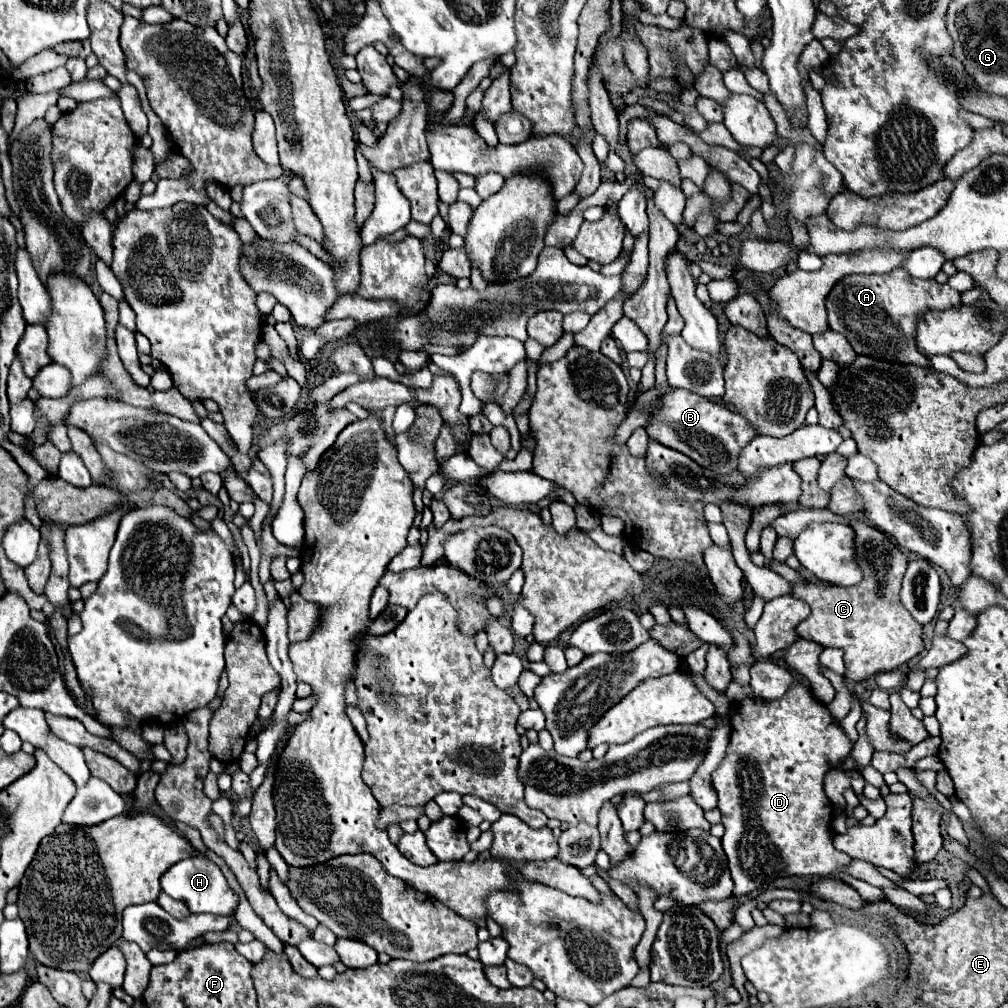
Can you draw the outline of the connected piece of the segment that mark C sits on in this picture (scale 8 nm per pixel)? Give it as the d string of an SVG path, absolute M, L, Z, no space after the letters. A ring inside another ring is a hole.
M850 520L850 526L856 534L856 564L862 568L862 582L844 588L802 578L792 582L792 596L810 606L810 616L796 626L796 634L820 646L844 650L848 678L862 682L878 672L890 672L910 662L924 650L924 642L922 626L900 602L900 584L908 566L906 554L878 528L862 520Z

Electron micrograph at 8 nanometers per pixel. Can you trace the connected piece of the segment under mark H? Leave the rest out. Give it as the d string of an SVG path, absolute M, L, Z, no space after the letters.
M194 854L188 860L180 860L178 864L174 864L172 868L168 868L162 874L162 890L174 898L174 900L182 900L186 902L186 906L194 912L194 914L230 914L238 902L236 892L228 886L224 874L220 872L220 868L206 856L202 854Z

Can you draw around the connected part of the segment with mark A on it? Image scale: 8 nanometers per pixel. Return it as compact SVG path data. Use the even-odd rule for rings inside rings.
M892 270L886 274L852 274L844 276L826 298L828 326L848 338L856 354L896 360L900 364L930 366L928 358L916 348L914 326L916 316L926 310L946 310L958 306L960 292L950 284L938 284L936 280L912 278L906 272Z

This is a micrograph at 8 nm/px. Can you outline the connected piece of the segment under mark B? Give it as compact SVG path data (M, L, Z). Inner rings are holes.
M672 388L666 396L662 396L662 406L650 418L646 432L662 446L678 450L696 464L712 468L720 474L736 470L740 448L756 436L756 432L752 432L752 428L748 428L748 424L744 424L744 420L740 420L734 412L684 388Z

